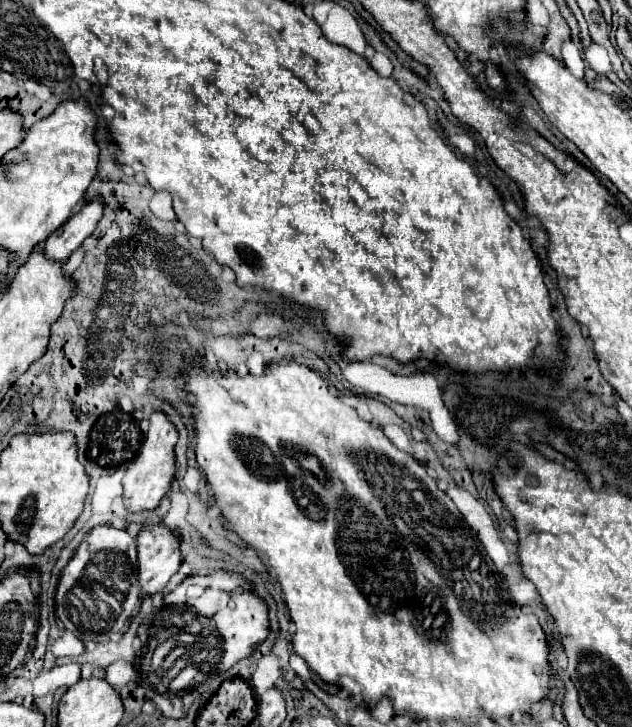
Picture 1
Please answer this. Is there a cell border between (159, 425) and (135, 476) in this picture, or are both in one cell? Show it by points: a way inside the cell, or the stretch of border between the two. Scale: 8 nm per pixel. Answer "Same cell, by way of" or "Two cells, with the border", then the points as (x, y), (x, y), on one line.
Same cell, by way of (153, 437)

